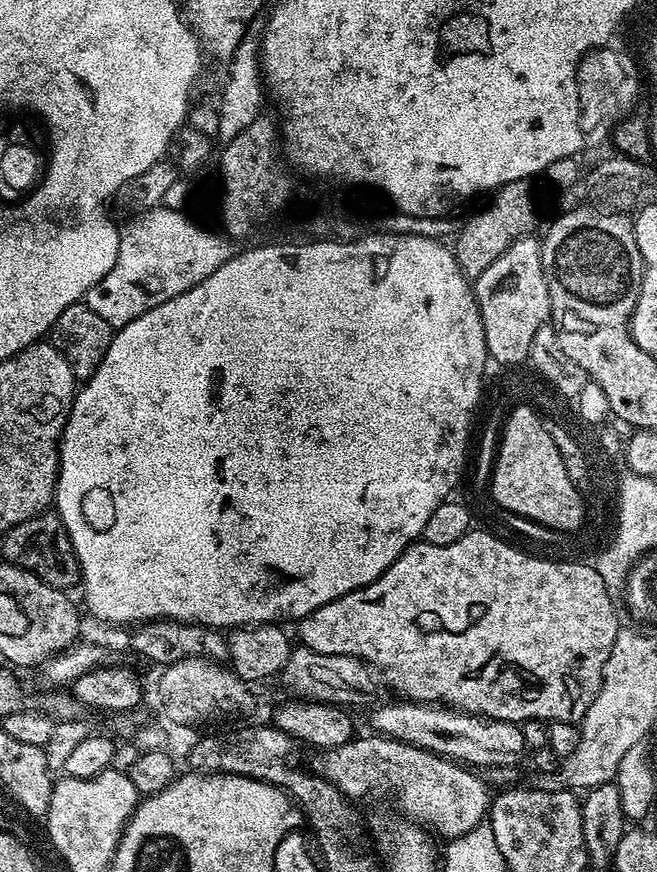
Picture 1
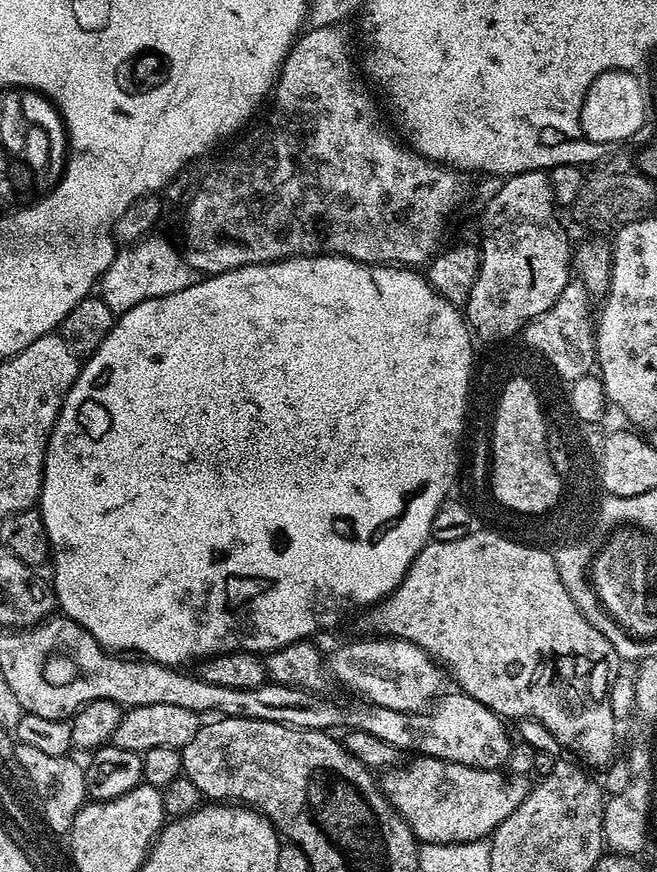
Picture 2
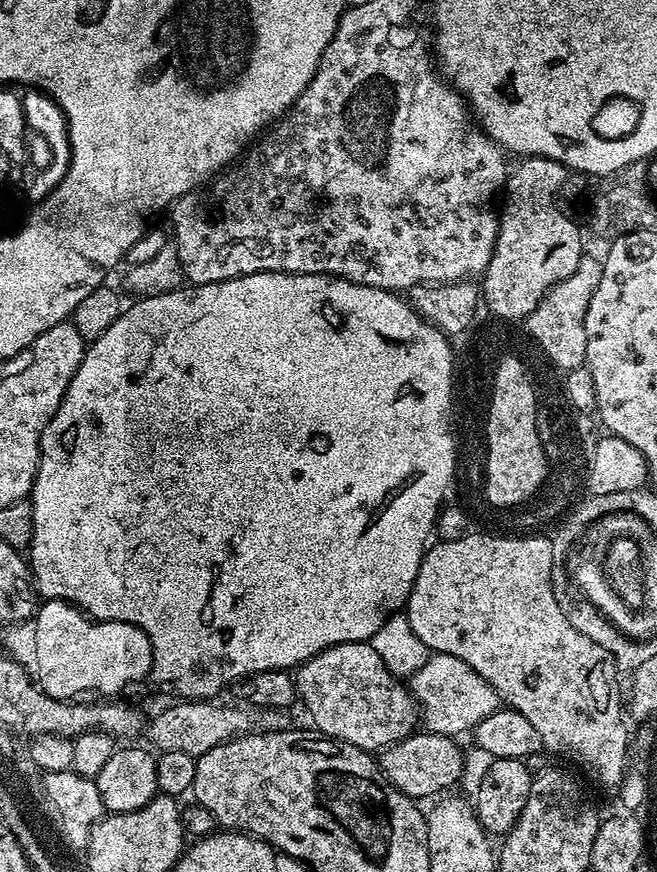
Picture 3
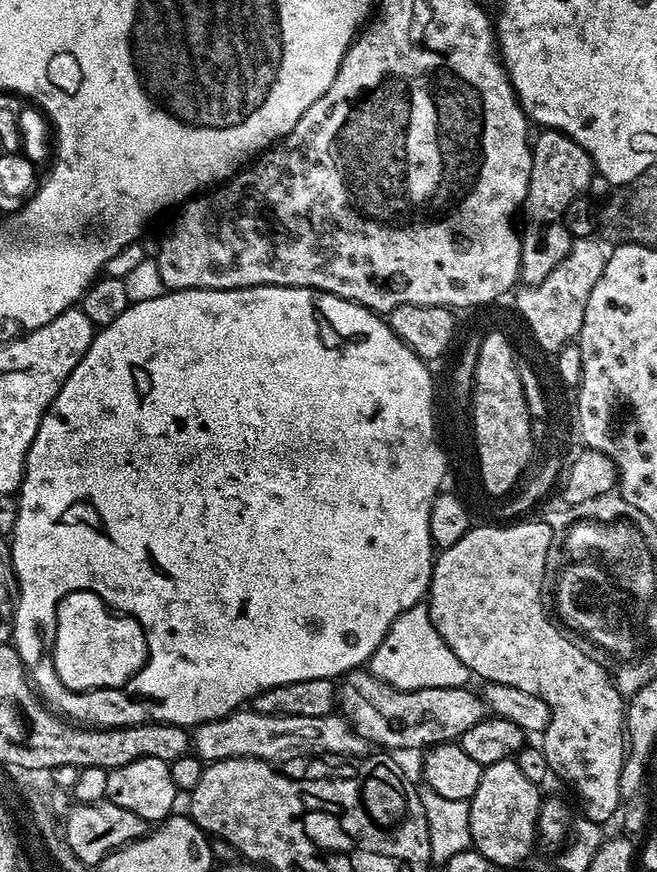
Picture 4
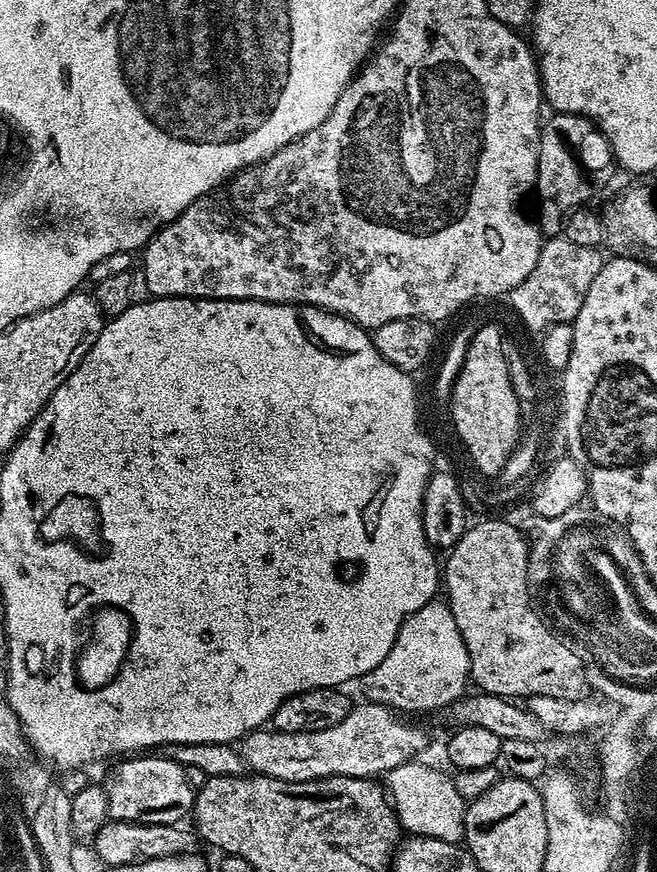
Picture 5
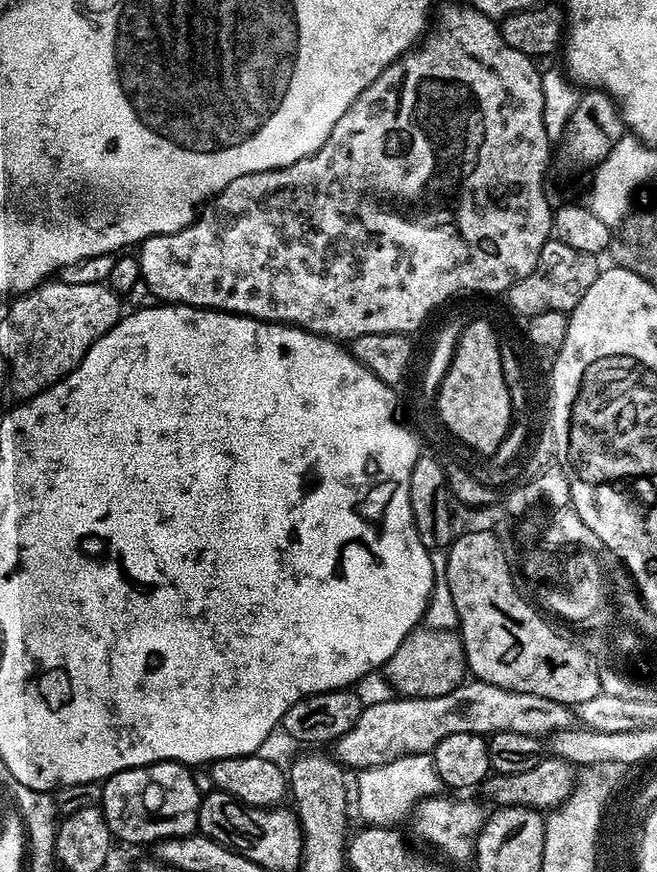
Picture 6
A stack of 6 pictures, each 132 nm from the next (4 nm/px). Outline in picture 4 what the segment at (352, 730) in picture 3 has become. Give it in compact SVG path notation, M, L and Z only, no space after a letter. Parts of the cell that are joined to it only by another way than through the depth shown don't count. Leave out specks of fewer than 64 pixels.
M368 670L349 672L338 684L338 712L369 745L381 744L384 748L420 748L427 750L437 744L459 741L470 726L486 719L486 705L479 695L471 692L471 687L446 689L406 690L392 688L380 681Z

